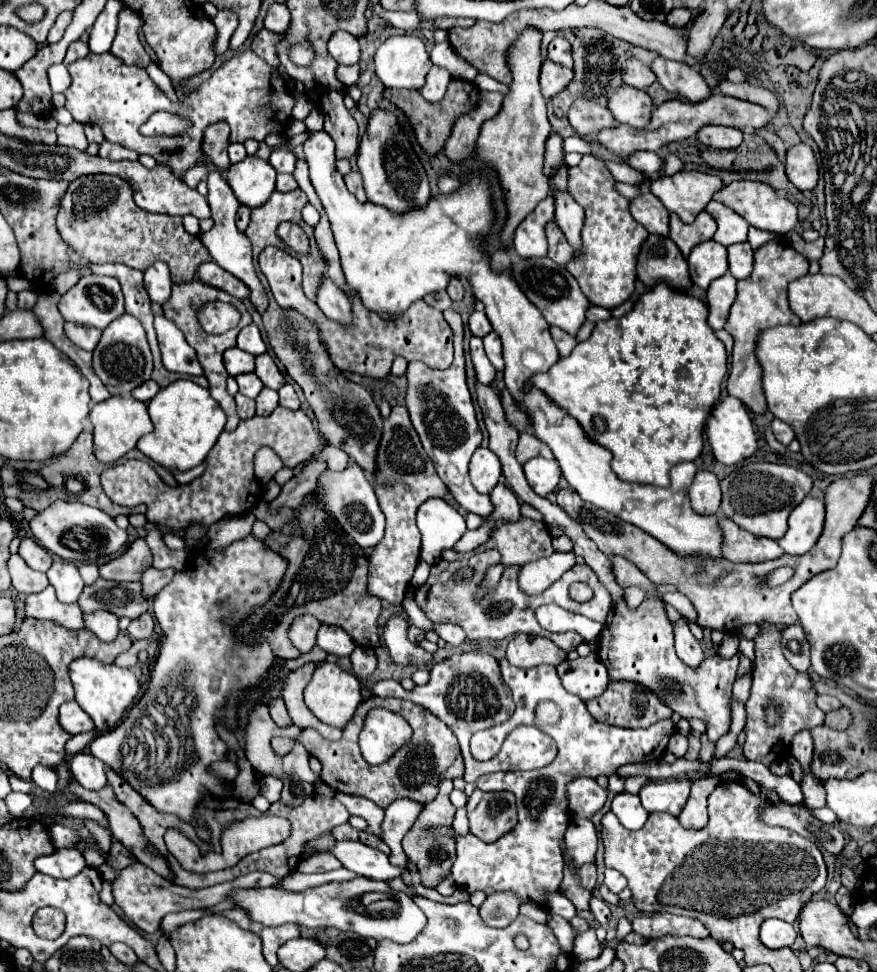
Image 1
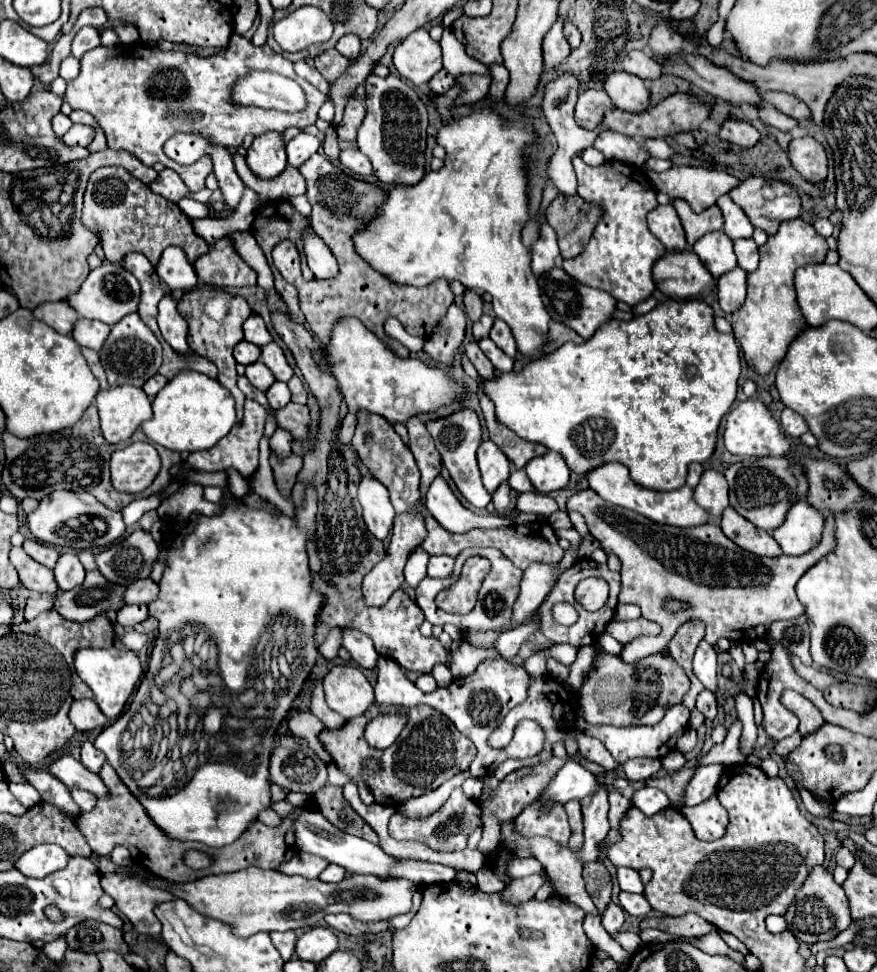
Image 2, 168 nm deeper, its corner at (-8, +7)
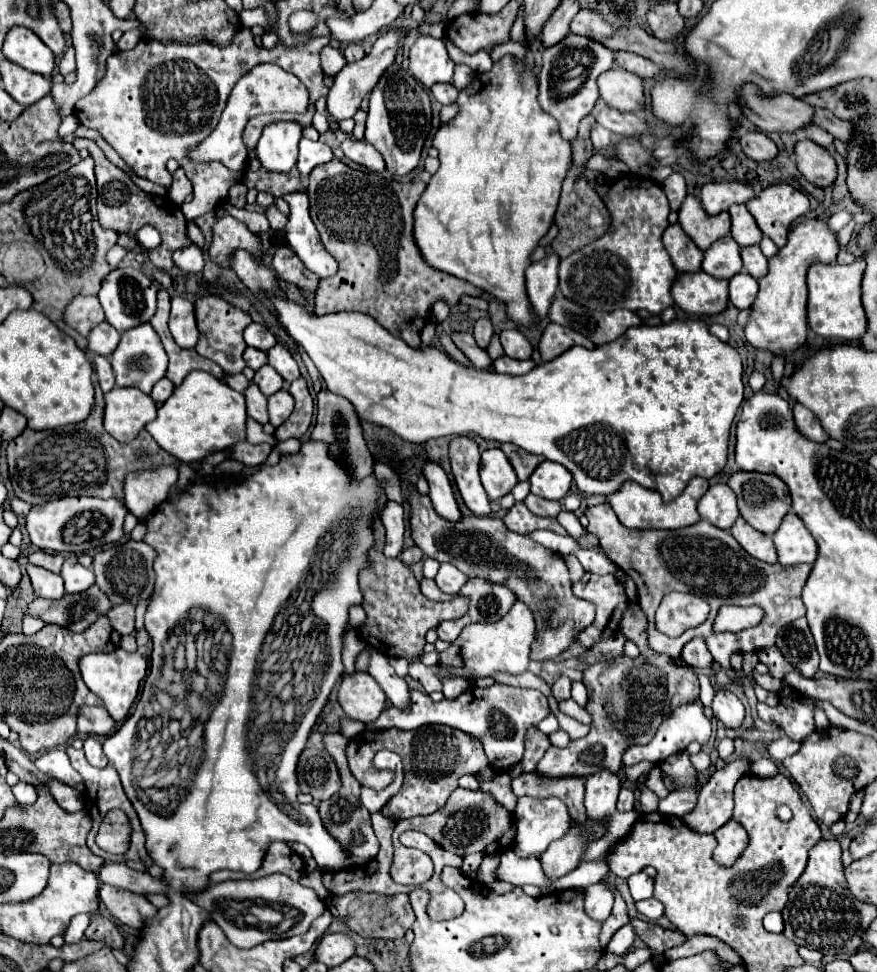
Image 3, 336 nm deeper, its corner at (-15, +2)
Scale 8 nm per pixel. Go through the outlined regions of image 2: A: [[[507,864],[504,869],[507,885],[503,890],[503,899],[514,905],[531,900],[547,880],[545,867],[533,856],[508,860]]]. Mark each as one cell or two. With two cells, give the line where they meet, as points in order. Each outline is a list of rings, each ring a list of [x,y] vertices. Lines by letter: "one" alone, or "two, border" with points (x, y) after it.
A: two, border (544, 875), (542, 873), (533, 873), (507, 881)

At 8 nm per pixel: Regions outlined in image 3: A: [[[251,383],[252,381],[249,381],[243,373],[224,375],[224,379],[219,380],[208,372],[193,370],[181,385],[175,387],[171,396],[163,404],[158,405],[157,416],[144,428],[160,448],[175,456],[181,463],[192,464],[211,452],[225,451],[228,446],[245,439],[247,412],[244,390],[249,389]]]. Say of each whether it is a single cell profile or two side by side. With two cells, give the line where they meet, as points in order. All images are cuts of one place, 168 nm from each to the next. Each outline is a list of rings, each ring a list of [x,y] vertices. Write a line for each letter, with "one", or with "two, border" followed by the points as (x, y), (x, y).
A: two, border (224, 379), (233, 389), (243, 393)

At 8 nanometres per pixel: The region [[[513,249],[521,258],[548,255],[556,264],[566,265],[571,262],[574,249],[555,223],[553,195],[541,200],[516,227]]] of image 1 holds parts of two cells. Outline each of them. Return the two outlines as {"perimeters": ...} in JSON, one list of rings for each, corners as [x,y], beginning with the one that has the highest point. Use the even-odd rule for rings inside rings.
{"perimeters":[[[[553,195],[541,200],[538,206],[516,227],[513,249],[521,258],[538,258],[547,255],[545,227],[555,221],[555,199]]],[[[555,221],[548,222],[545,227],[545,234],[547,237],[547,255],[556,264],[563,264],[571,262],[574,249],[572,245],[568,244],[566,237],[556,225]]]]}

